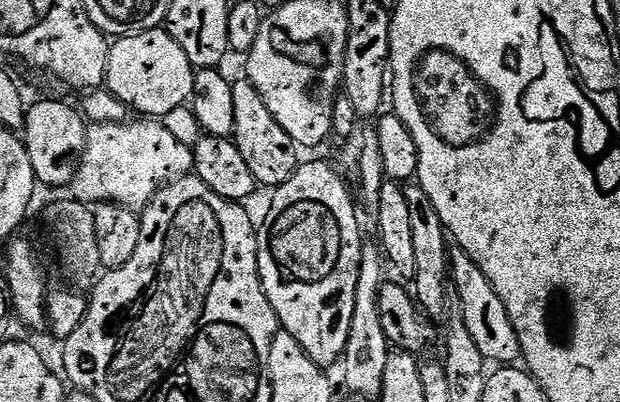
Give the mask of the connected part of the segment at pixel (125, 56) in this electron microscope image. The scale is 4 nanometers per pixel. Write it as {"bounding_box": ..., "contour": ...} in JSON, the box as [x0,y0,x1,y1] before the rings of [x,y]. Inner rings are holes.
{"bounding_box":[105,30,195,117],"contour":[[[168,30],[144,31],[138,35],[120,36],[109,48],[109,60],[107,61],[107,73],[105,74],[105,87],[119,101],[123,101],[126,108],[133,107],[141,117],[165,117],[172,111],[177,111],[181,106],[188,104],[193,97],[193,76],[195,68],[193,63],[183,53]]]}

